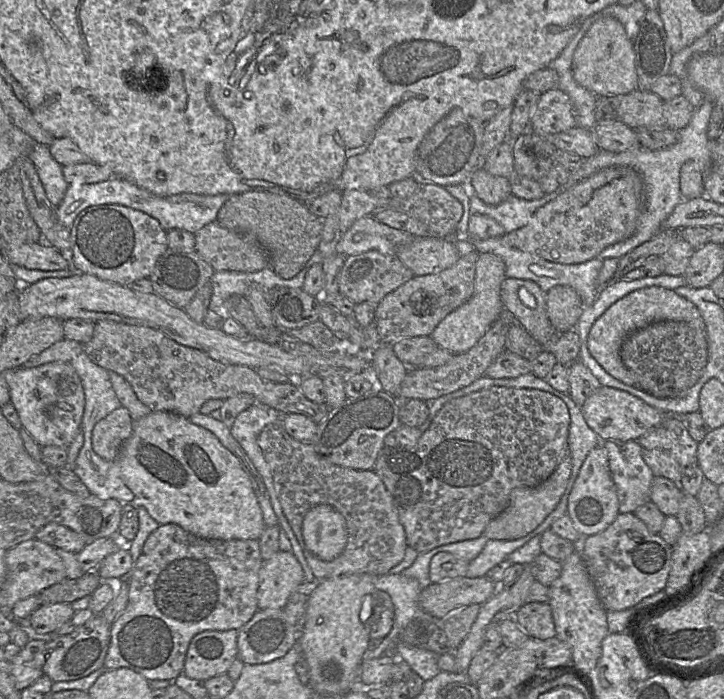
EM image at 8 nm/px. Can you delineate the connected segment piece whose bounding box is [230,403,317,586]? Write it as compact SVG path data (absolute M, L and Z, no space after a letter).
M255 403L252 406L248 407L247 409L243 410L235 419L235 422L233 426L231 427L230 431L232 436L237 440L237 442L241 445L243 450L246 452L252 463L254 464L255 468L257 469L258 473L260 474L262 481L265 485L265 488L267 490L267 493L269 495L269 500L271 502L272 508L274 513L276 514L276 517L278 519L278 526L281 530L285 532L287 535L287 538L289 539L292 547L292 553L300 563L303 573L304 573L304 581L308 584L314 584L316 583L317 579L314 577L310 567L307 564L307 561L303 555L303 552L301 550L301 547L282 511L282 507L280 505L280 502L277 498L277 495L275 493L274 485L273 485L273 478L270 471L270 466L267 463L263 451L257 444L257 438L261 431L265 428L266 425L269 423L274 422L276 419L279 419L281 416L283 416L280 412L275 410L274 408Z

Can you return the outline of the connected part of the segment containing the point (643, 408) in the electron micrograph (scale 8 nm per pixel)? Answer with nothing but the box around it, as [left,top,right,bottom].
[581,386,706,441]

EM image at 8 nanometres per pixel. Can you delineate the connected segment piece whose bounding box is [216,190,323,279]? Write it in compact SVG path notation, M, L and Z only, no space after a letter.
M275 190L249 191L231 195L222 205L216 221L223 227L255 238L266 250L269 266L284 279L296 276L306 265L321 241L323 220L312 214L300 200Z

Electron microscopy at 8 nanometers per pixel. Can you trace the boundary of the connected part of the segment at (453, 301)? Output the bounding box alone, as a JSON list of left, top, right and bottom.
[375,250,476,344]

